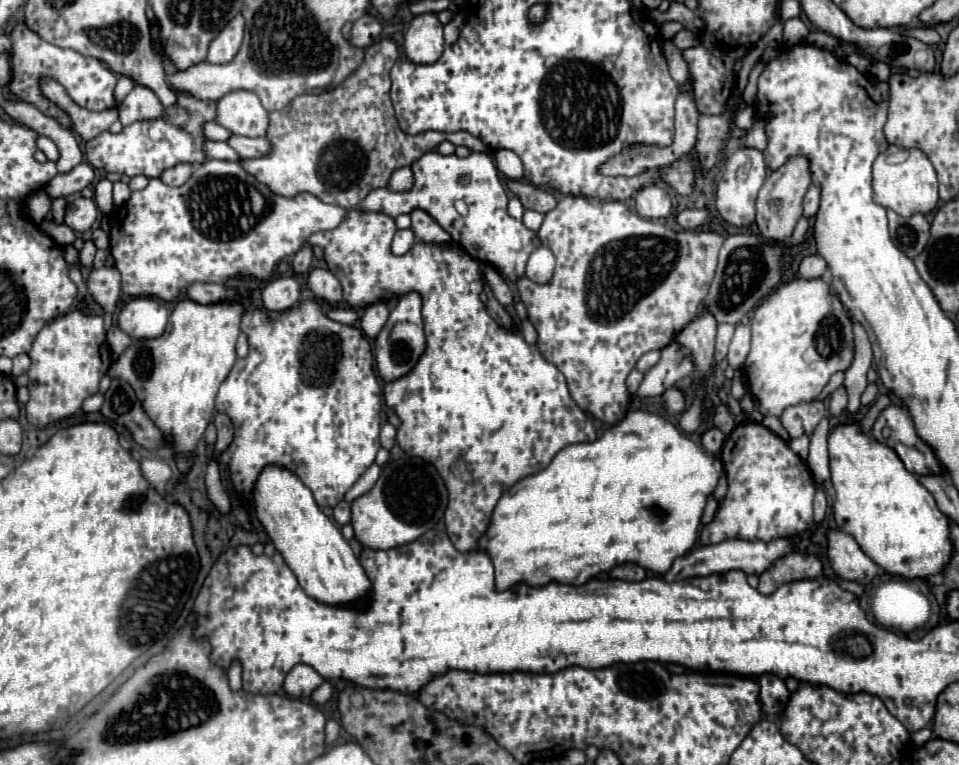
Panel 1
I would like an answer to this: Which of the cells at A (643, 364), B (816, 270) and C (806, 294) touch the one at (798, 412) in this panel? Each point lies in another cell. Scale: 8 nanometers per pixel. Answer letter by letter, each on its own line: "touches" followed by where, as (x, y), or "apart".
A: apart
B: apart
C: touches (797, 403)

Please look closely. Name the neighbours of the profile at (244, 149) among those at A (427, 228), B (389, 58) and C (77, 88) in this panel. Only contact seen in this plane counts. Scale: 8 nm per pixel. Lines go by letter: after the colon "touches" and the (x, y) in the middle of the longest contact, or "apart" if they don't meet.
A: apart
B: touches (263, 155)
C: apart

